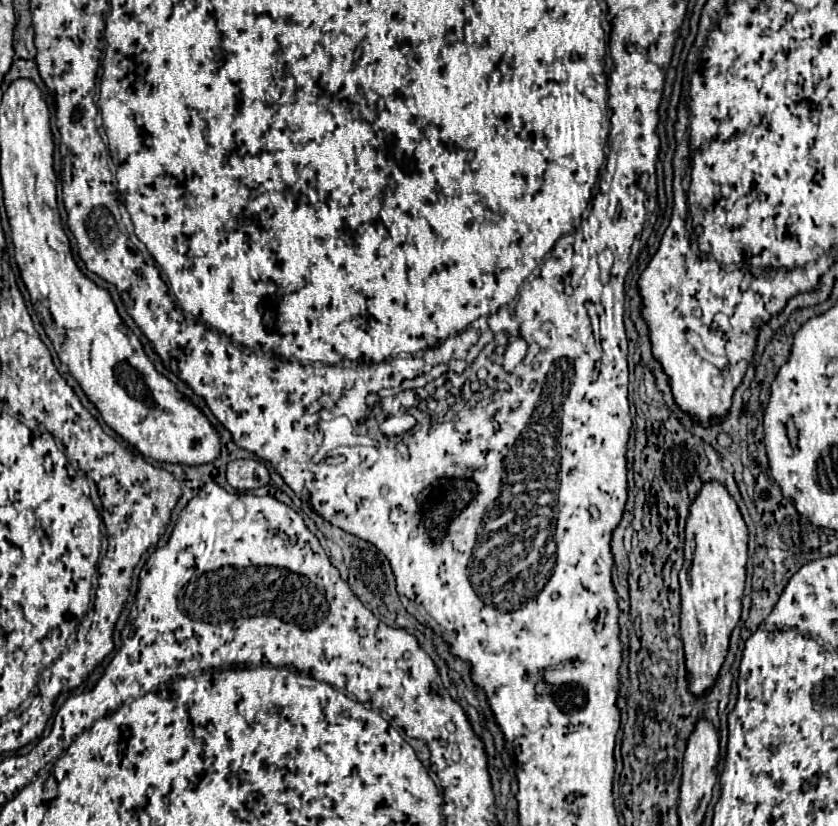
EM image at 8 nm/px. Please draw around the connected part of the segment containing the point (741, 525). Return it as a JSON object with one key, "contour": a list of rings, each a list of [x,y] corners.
{"contour":[[[705,482],[689,506],[685,524],[685,560],[679,572],[681,584],[681,638],[693,694],[703,694],[713,686],[725,660],[729,636],[741,616],[747,562],[747,524],[727,492],[717,482]]]}

